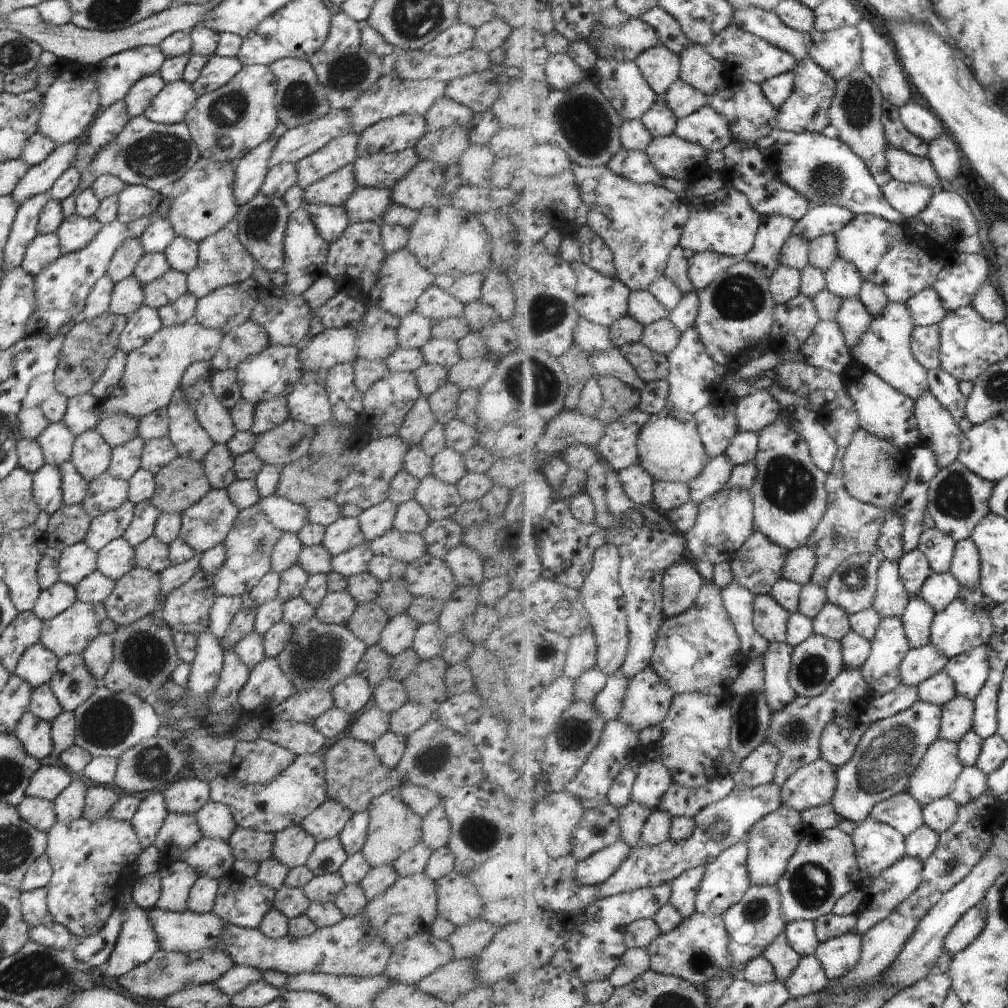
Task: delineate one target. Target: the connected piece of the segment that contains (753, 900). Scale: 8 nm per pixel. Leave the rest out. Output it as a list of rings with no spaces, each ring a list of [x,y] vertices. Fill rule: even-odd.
[[[752,885],[748,890],[748,894],[743,900],[735,904],[723,916],[727,922],[727,927],[731,933],[731,947],[736,958],[736,966],[732,970],[732,975],[722,982],[710,982],[706,988],[703,988],[711,998],[711,1002],[716,1002],[724,996],[724,992],[743,977],[744,970],[748,970],[750,962],[754,962],[756,958],[764,956],[766,951],[782,934],[787,932],[786,916],[783,910],[783,895],[779,885]]]

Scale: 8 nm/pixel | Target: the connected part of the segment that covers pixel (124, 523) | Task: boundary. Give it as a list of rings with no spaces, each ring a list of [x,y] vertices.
[[[128,500],[120,508],[91,519],[90,528],[83,540],[86,546],[98,552],[109,542],[122,537],[132,522],[134,506],[135,504]]]

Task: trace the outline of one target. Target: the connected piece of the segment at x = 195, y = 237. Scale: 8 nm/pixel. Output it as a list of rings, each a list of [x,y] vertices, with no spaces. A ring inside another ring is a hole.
[[[200,157],[194,166],[178,178],[173,185],[165,191],[165,196],[170,198],[168,220],[176,237],[188,238],[199,243],[208,238],[228,222],[234,219],[240,208],[234,198],[235,165],[231,161],[212,162]]]

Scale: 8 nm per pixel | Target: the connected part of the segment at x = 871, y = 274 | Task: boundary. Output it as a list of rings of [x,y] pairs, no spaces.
[[[874,214],[857,215],[846,228],[836,235],[836,238],[838,238],[840,256],[844,260],[856,264],[866,281],[876,282],[883,286],[892,302],[906,303],[916,294],[934,288],[940,272],[947,265],[946,258],[944,258],[944,246],[938,241],[935,242],[924,233],[916,232],[910,223],[898,224],[898,222],[890,222],[890,220]]]

